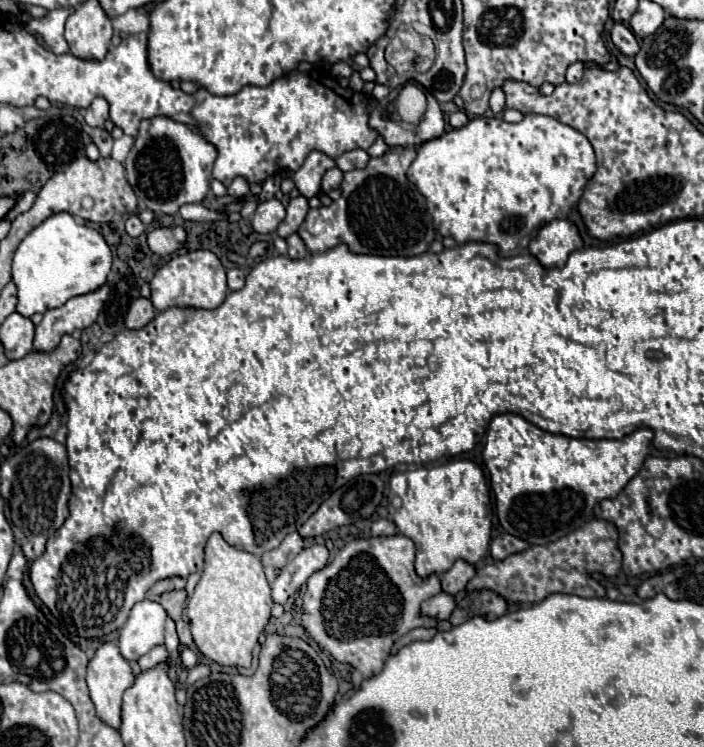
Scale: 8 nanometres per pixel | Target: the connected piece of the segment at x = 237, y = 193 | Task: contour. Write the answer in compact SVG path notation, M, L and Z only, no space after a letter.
M240 176L234 178L232 184L228 186L228 194L234 196L234 198L242 198L242 196L246 196L248 190L250 190L250 184L246 182L246 178L240 178Z

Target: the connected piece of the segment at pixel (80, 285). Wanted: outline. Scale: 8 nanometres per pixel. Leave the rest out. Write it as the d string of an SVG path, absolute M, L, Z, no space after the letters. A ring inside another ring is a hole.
M56 212L54 216L46 218L40 226L36 226L18 246L12 262L12 282L18 288L18 312L26 318L30 318L36 312L46 312L50 308L58 308L66 304L70 298L86 294L102 286L108 278L108 272L112 268L112 252L102 238L102 234L86 224L78 224L72 214L68 212Z

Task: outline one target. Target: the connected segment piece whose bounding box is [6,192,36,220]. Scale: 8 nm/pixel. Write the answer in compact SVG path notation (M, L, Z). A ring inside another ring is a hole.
M24 192L20 198L18 198L18 202L16 202L16 206L8 212L8 216L6 218L10 218L10 220L14 220L18 214L22 214L22 212L26 212L32 204L34 204L34 200L36 200L36 194L34 192Z

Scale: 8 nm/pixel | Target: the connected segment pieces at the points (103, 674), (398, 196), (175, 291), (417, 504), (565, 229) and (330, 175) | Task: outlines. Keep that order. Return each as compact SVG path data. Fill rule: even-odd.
M104 642L96 648L94 656L88 662L86 668L86 682L90 688L90 698L96 706L96 714L100 720L104 720L112 728L120 728L120 708L122 708L122 694L124 690L134 682L134 674L130 670L128 660L120 654L118 646L114 642Z
M388 148L380 158L370 158L370 164L344 174L342 194L330 206L308 212L298 234L310 252L324 252L340 242L356 254L378 256L416 256L430 248L434 240L432 216L426 210L424 196L406 178L406 170L416 156L414 148Z
M194 250L194 252L172 258L156 272L150 286L152 286L150 300L152 300L154 308L160 312L170 306L212 310L212 308L218 308L228 294L226 270L224 270L222 262L216 258L216 254L212 254L210 250Z
M452 460L438 468L416 468L408 472L396 472L390 476L388 492L388 512L394 524L404 536L416 544L416 572L418 576L430 576L450 570L454 560L464 558L476 564L488 550L490 530L492 530L492 508L490 490L486 486L484 474L472 460Z
M552 220L530 242L530 252L544 268L558 268L566 264L568 254L582 246L580 232L570 220Z
M330 168L324 178L322 178L322 190L324 192L330 192L330 190L336 190L342 182L342 172L338 168Z

